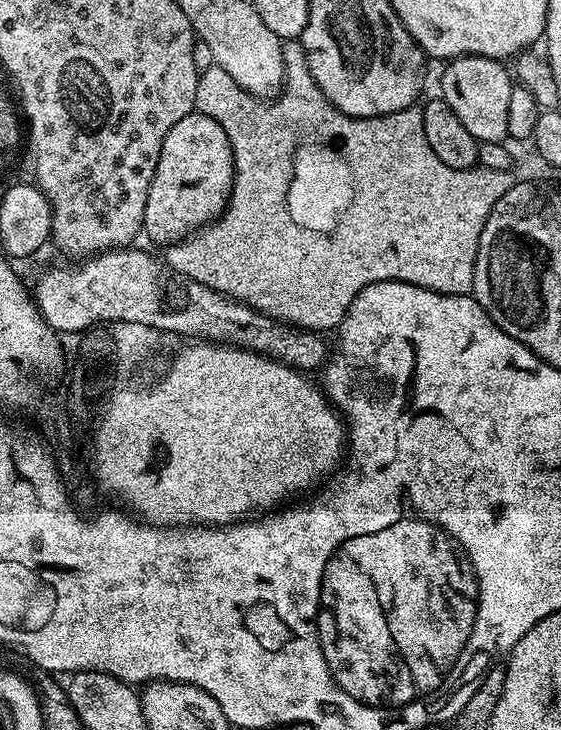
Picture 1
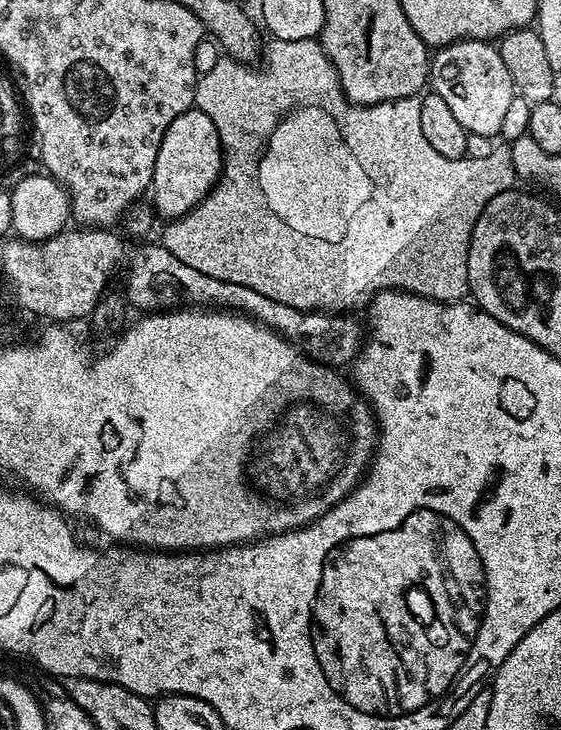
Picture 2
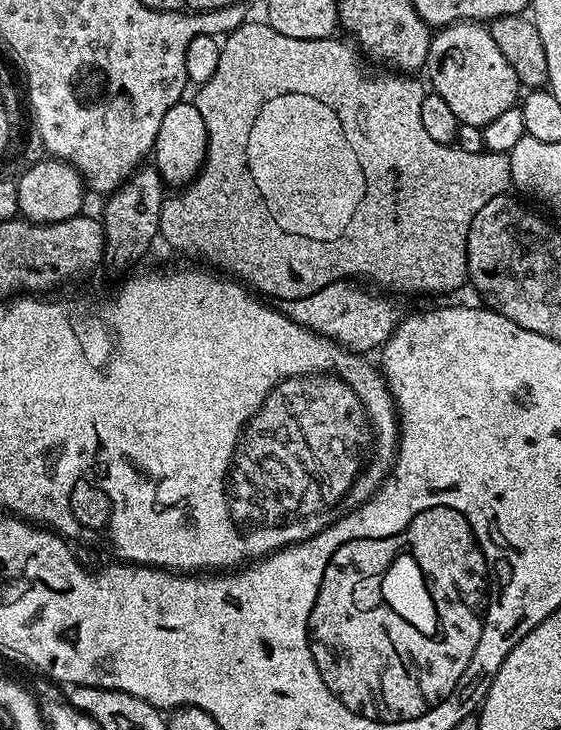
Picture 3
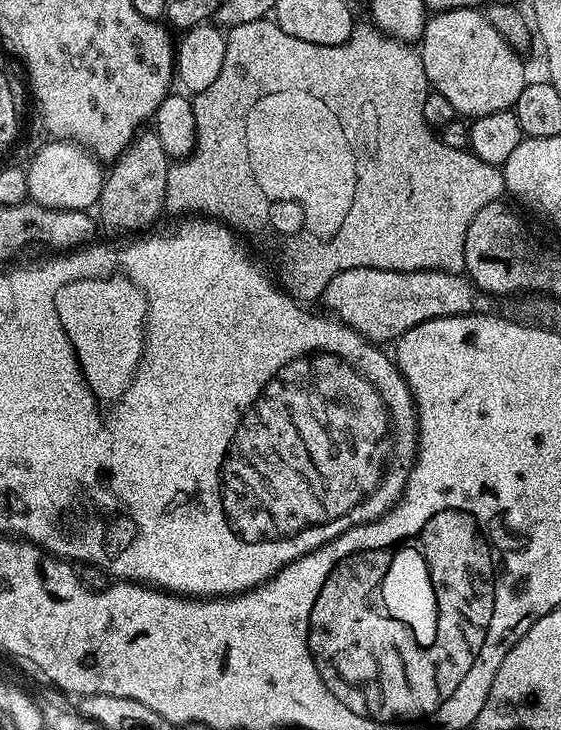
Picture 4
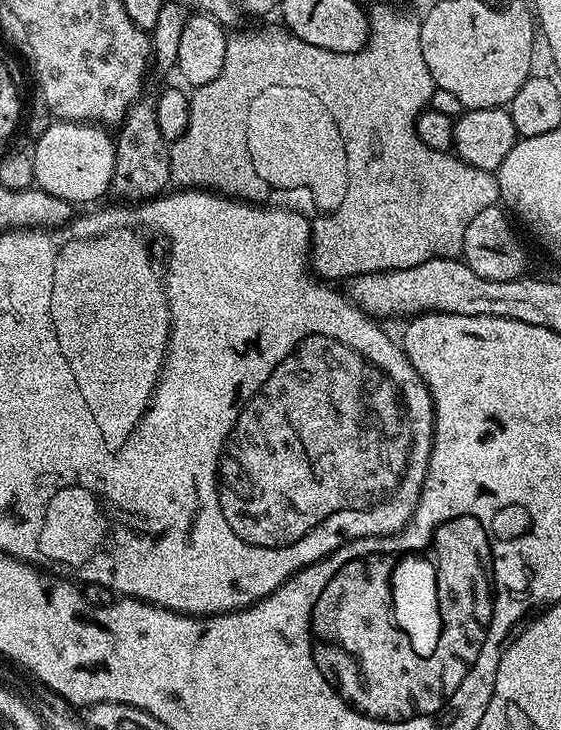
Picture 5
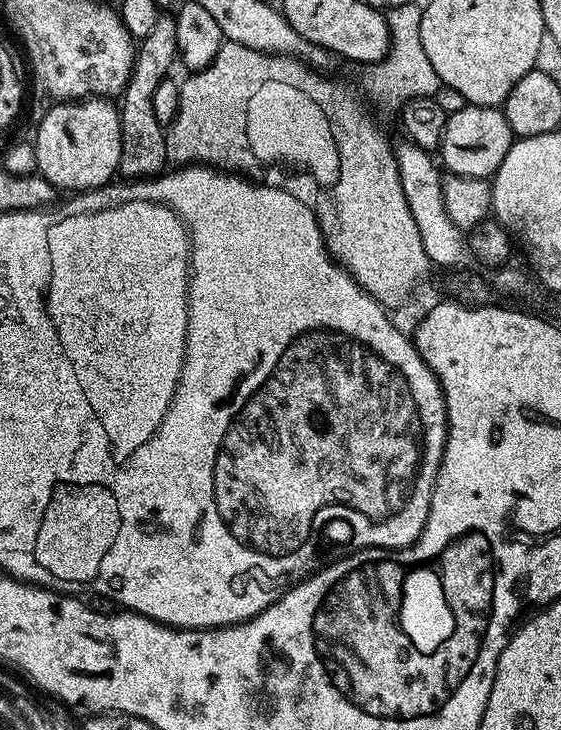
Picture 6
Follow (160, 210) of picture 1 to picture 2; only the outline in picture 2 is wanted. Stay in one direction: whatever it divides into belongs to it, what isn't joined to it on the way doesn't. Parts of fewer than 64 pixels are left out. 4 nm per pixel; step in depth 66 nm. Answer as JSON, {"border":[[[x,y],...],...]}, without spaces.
{"border":[[[195,106],[178,114],[166,130],[162,146],[158,146],[158,162],[154,162],[150,197],[155,215],[164,216],[165,221],[185,216],[215,186],[223,167],[224,152],[220,149],[218,130],[214,130],[214,122],[210,122],[210,114]]]}

